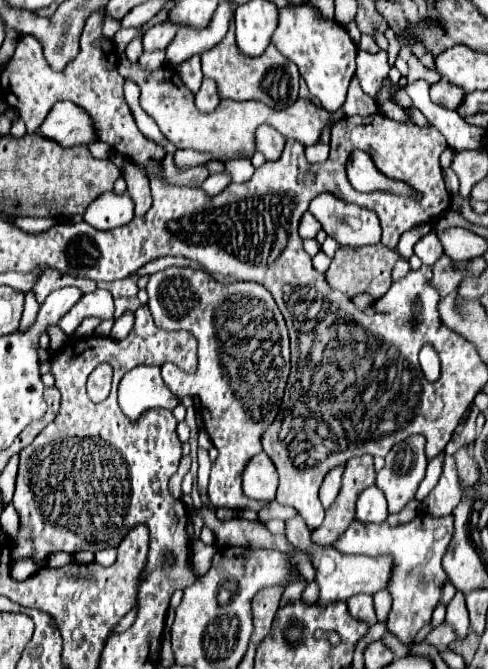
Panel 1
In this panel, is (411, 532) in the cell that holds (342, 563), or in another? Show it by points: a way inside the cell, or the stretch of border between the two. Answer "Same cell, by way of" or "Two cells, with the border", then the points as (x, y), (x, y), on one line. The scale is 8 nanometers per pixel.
Two cells, with the border (332, 547), (341, 552), (341, 554), (372, 557), (390, 556), (390, 559), (392, 559), (392, 572), (386, 589)

